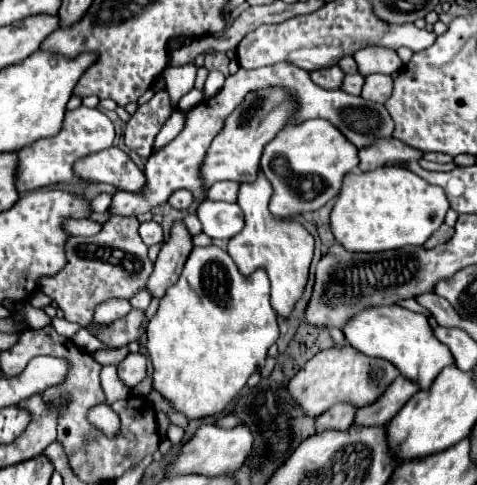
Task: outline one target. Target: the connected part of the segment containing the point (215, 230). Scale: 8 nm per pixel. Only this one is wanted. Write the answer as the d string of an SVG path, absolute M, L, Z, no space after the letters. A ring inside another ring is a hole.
M203 200L197 208L197 216L203 224L203 232L209 238L229 240L243 228L243 212L237 204Z

